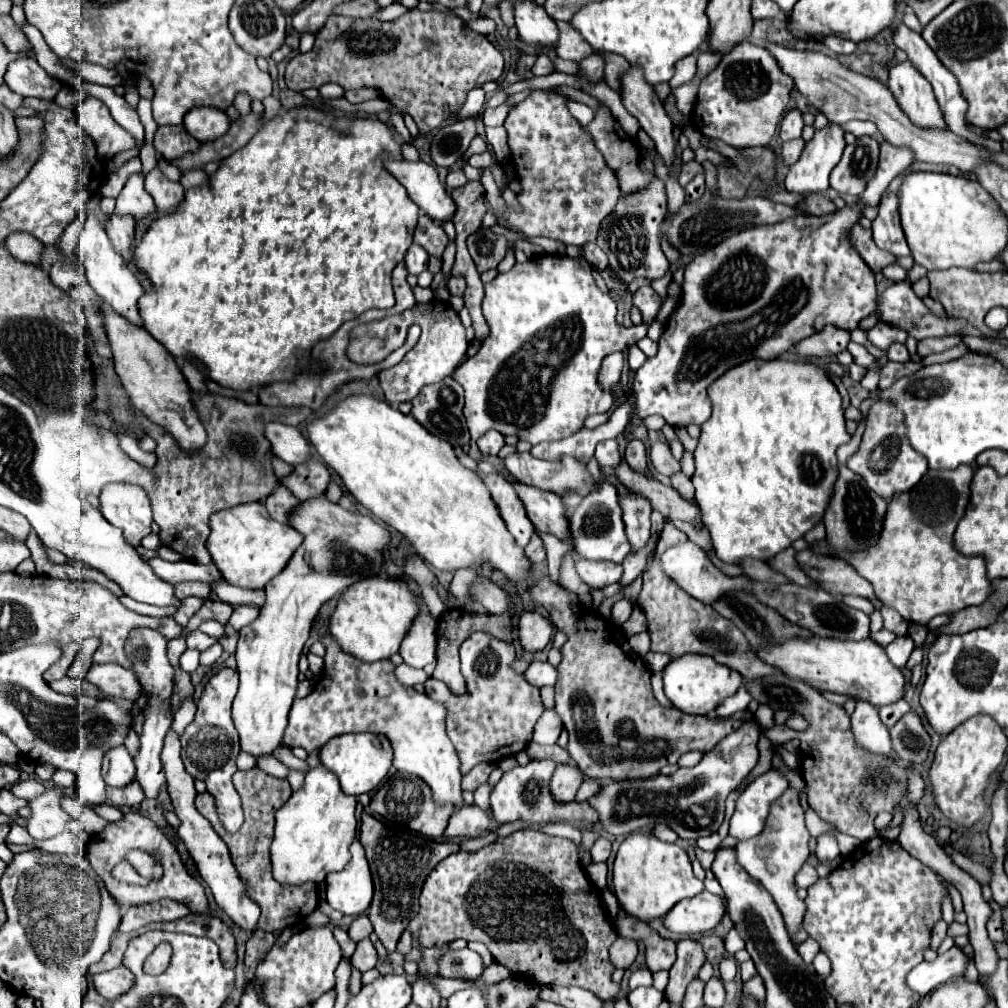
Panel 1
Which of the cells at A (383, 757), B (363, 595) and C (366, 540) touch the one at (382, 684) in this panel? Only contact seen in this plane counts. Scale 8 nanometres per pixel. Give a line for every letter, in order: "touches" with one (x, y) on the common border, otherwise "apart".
A: touches (369, 732)
B: touches (352, 654)
C: touches (287, 722)

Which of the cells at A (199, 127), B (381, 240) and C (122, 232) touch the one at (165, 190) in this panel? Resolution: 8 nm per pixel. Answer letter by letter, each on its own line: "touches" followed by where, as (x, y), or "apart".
A: apart
B: touches (175, 209)
C: apart

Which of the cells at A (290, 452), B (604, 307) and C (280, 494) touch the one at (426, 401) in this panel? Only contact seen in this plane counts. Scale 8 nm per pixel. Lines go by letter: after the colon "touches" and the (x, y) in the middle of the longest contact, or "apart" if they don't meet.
A: apart
B: touches (463, 406)
C: apart

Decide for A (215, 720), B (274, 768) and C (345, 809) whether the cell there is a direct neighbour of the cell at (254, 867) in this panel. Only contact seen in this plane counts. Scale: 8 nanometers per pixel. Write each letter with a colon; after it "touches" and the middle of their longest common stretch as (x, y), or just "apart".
A: touches (241, 804)
B: touches (269, 773)
C: touches (269, 853)

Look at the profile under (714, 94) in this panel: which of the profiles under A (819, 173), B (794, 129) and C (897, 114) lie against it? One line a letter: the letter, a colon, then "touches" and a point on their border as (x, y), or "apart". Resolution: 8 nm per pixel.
A: apart
B: touches (783, 115)
C: touches (777, 62)

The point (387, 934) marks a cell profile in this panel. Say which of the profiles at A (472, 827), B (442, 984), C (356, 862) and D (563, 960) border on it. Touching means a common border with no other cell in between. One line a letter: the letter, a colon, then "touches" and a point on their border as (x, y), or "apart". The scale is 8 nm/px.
A: touches (450, 839)
B: apart
C: touches (370, 873)
D: touches (424, 882)

